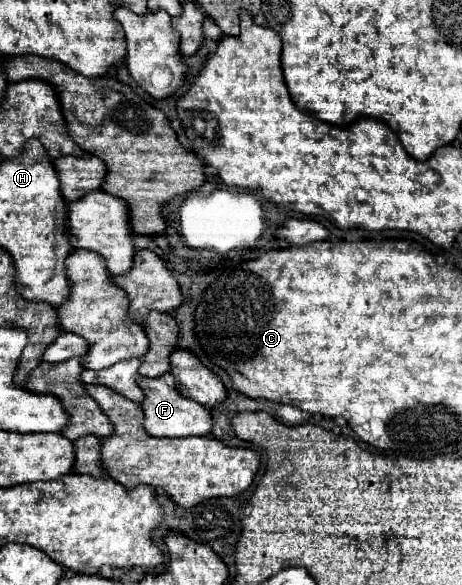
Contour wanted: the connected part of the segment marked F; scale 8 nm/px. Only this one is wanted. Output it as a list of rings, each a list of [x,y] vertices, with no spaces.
[[[170,373],[160,375],[156,379],[138,377],[138,387],[144,391],[144,401],[140,403],[144,411],[144,429],[152,437],[192,437],[192,435],[206,435],[212,429],[212,415],[202,405],[196,405],[196,401],[190,401],[182,397],[174,389],[174,377]]]

